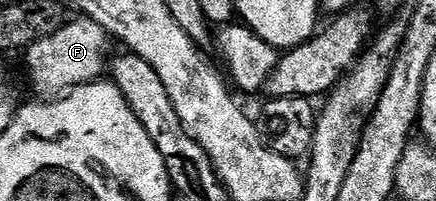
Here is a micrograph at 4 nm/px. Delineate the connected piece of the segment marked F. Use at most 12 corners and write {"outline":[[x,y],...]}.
{"outline":[[70,19],[24,49],[34,97],[102,79],[111,37]]}

